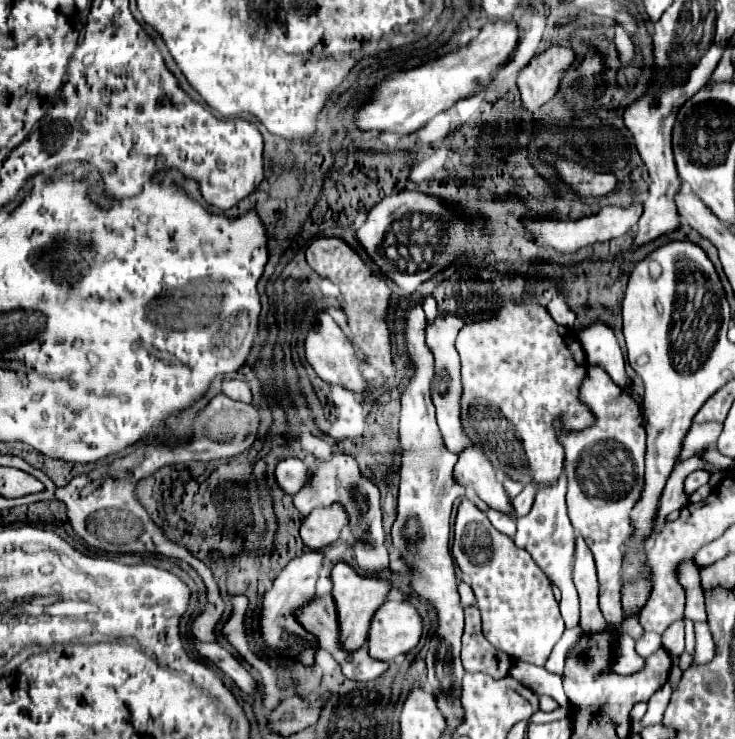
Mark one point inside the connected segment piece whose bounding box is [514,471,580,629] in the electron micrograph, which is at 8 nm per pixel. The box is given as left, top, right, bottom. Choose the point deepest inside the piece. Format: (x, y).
(546, 533)

